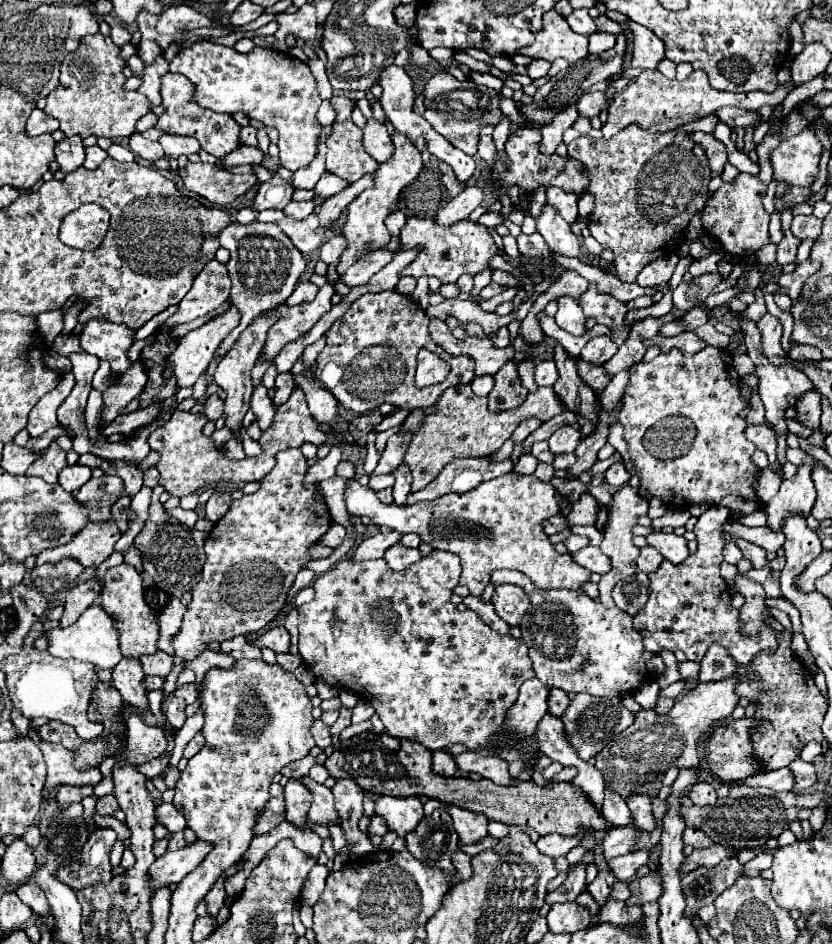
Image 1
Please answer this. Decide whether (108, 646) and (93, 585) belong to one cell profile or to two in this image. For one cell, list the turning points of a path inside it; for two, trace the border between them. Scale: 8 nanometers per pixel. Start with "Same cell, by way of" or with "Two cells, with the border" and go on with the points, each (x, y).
Two cells, with the border (59, 627), (71, 626), (90, 606), (98, 602)

